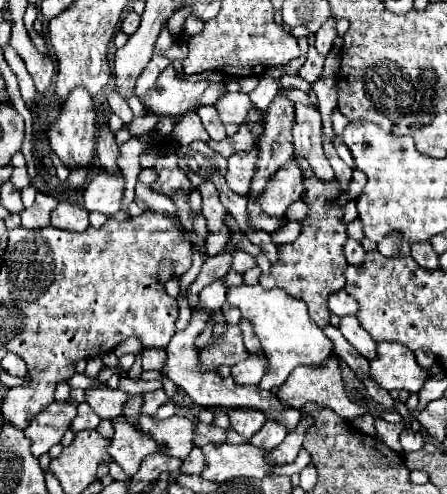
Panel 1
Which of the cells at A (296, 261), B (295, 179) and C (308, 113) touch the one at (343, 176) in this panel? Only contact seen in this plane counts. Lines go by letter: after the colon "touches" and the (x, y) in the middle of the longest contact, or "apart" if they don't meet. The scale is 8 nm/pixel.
A: touches (339, 184)
B: apart
C: touches (326, 156)

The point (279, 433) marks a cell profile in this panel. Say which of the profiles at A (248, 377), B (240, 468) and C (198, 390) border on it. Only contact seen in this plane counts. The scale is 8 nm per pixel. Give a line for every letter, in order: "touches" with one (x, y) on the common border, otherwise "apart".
A: apart
B: touches (257, 447)
C: touches (279, 422)

